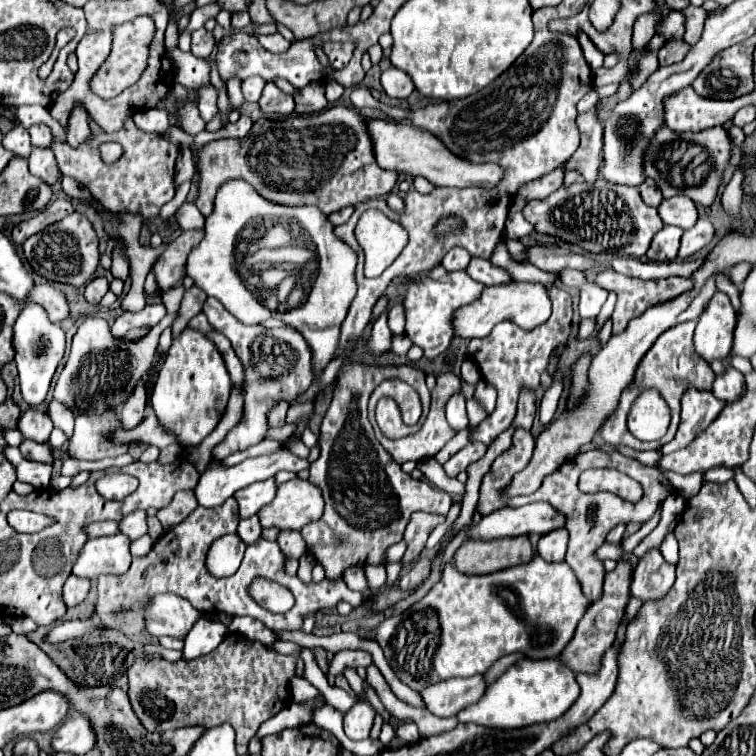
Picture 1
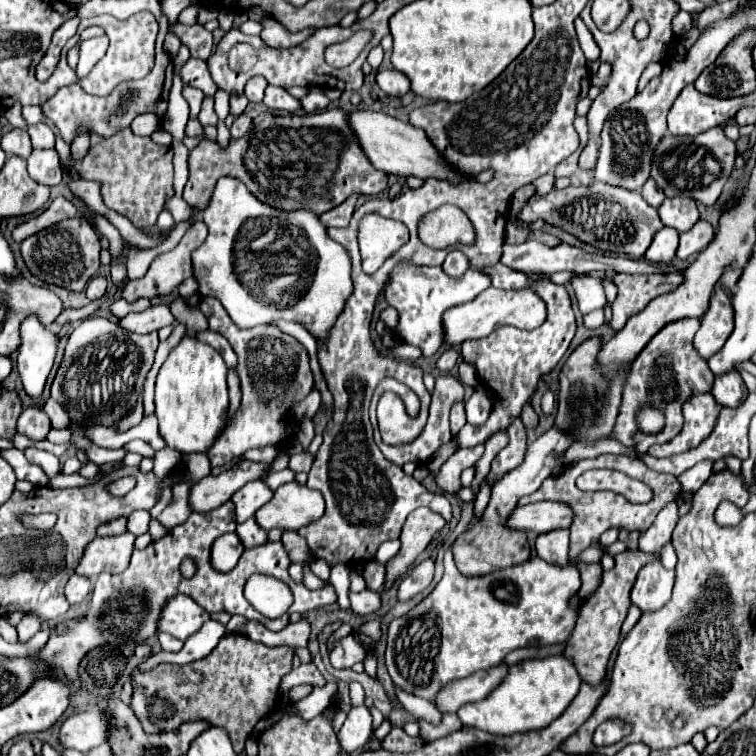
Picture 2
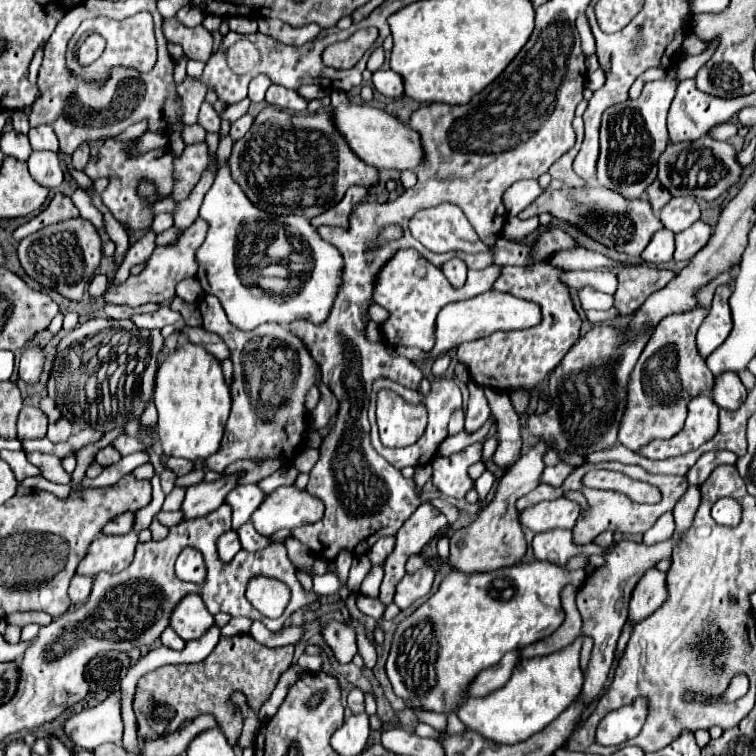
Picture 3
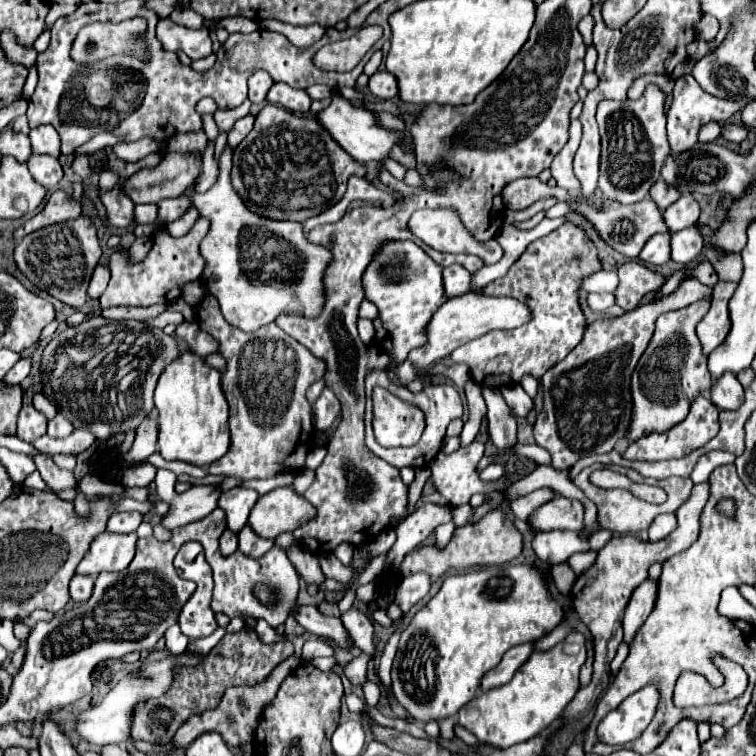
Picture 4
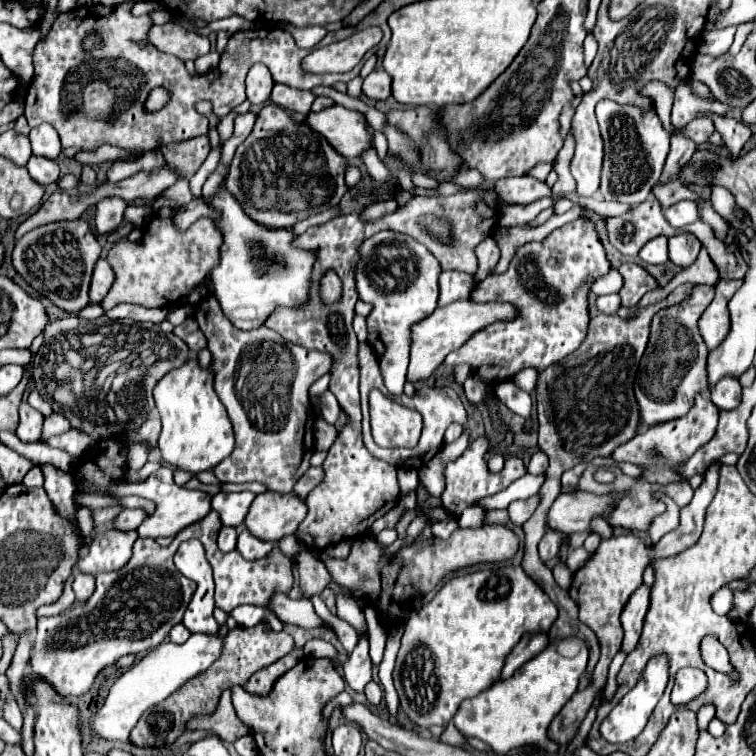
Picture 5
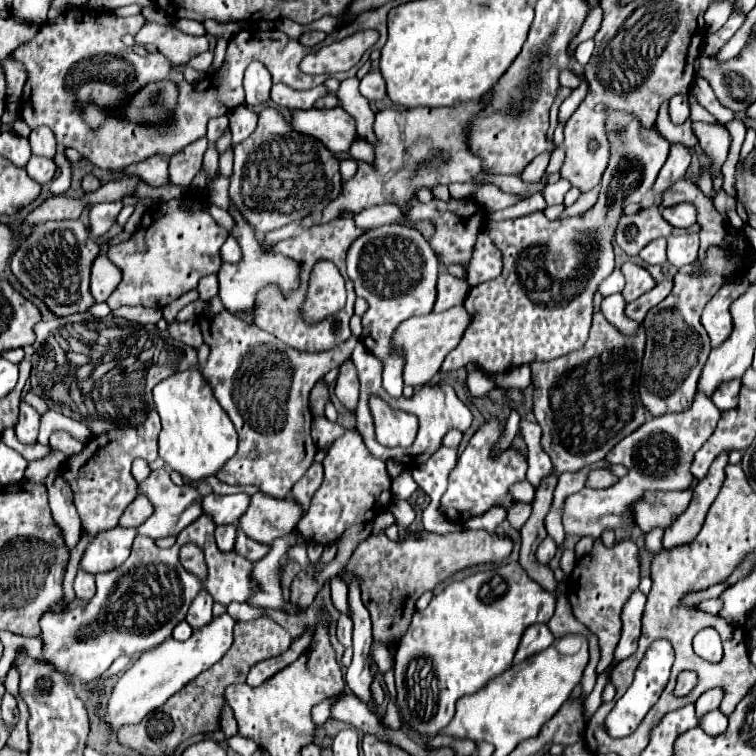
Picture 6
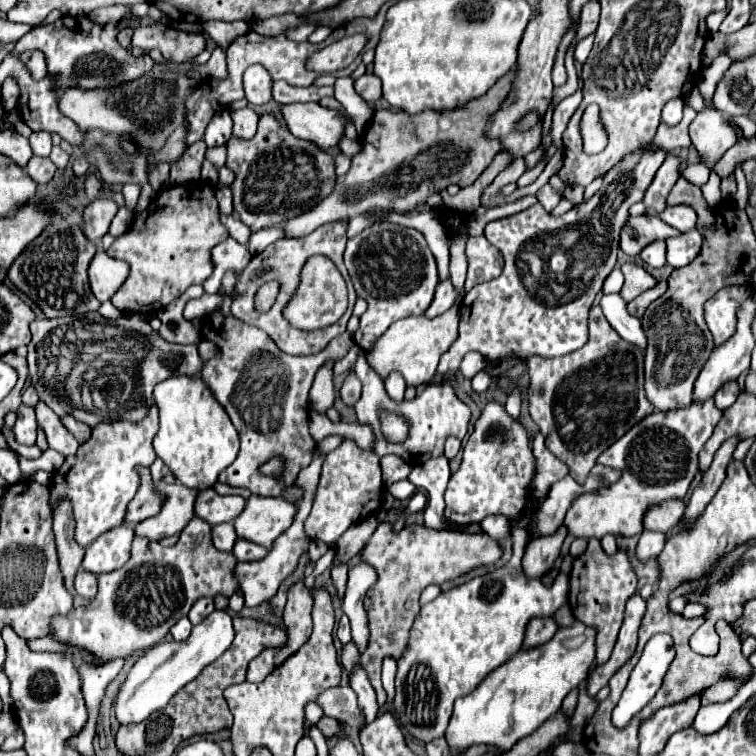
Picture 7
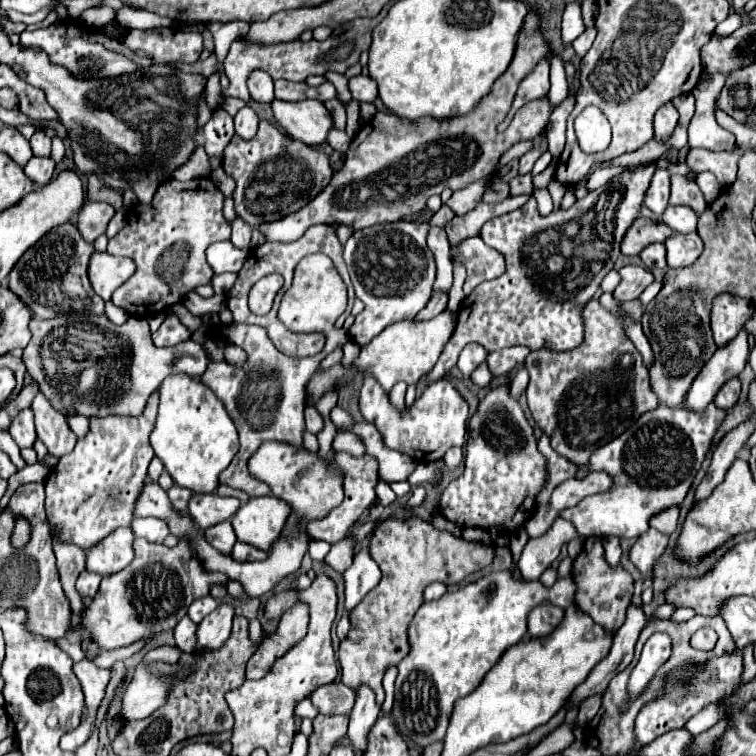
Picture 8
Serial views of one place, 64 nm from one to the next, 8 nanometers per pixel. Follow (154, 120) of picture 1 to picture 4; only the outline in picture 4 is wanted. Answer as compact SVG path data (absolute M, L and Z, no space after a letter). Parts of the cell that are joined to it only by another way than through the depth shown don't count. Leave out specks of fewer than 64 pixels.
M102 132L100 134L97 134L94 138L92 138L87 143L83 144L82 146L79 146L74 151L74 155L78 154L92 154L99 149L103 149L108 147L113 147L116 144L121 143L121 138L117 137L113 134L110 134L109 132Z

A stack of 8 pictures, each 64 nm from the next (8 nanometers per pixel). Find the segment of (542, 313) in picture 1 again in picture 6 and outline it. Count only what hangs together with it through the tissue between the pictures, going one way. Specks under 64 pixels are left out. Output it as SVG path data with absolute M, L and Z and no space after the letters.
M464 304L444 310L440 314L432 312L428 316L416 316L400 324L394 334L394 348L404 348L406 352L406 368L403 369L405 385L423 386L440 370L446 354L458 346L466 326L470 324L472 314L464 308Z

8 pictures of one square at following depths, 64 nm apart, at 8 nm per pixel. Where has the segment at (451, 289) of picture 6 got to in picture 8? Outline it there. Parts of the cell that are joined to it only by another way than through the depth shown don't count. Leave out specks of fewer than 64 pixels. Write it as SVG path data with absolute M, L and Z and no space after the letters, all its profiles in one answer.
M434 292L430 302L426 304L426 308L416 316L416 320L430 320L434 316L438 316L440 312L444 312L448 306L448 292Z

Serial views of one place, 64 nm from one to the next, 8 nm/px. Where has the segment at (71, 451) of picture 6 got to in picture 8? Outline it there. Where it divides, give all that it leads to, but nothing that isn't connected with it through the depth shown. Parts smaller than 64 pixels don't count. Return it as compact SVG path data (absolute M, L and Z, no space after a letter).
M40 392L36 394L36 398L32 402L32 410L36 416L38 438L46 444L46 448L52 456L60 458L60 456L68 454L70 450L74 450L78 438L66 424L66 416L62 412L54 410Z

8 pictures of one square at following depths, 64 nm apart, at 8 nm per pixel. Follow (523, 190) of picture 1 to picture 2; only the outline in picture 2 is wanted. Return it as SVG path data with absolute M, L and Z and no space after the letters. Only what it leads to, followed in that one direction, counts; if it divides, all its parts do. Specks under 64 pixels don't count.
M546 174L546 176L536 178L532 184L534 184L534 188L536 188L536 194L542 196L542 194L548 194L548 192L554 188L554 182L556 182L554 174Z

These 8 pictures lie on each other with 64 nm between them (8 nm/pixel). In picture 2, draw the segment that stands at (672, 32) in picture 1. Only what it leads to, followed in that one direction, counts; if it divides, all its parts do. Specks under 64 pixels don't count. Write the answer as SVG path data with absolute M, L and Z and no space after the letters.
M678 12L674 18L672 18L672 32L676 38L684 36L692 26L692 20L690 20L690 14L688 12Z

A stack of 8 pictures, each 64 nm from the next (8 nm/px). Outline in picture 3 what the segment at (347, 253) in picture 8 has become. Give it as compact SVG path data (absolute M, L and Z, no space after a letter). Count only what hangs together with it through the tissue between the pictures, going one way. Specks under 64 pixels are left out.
M400 250L382 268L374 288L374 302L390 312L390 320L380 326L384 340L390 346L416 346L424 352L430 352L434 348L434 322L438 312L450 302L468 300L490 290L500 270L502 266L496 264L488 266L486 270L468 270L466 284L462 288L454 288L450 286L442 270L438 266L432 266L426 258L418 256L416 250Z

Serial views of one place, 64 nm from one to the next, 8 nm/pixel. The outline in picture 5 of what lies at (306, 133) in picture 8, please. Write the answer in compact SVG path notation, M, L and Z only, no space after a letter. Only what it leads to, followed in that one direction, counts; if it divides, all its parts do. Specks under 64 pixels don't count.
M334 104L334 106L330 106L330 108L326 108L326 110L320 110L320 112L310 112L306 124L308 124L312 130L320 132L322 136L326 136L328 142L330 142L342 156L346 156L346 158L360 158L366 150L374 148L374 144L372 144L372 134L370 134L368 128L366 128L366 118L364 118L360 112L352 112L352 110L348 110L348 108L340 106L340 104Z

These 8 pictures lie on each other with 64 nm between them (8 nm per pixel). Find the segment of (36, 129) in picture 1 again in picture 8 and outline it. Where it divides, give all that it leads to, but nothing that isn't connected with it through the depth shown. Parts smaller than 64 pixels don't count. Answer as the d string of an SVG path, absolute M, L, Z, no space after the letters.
M44 130L34 132L34 136L30 138L30 146L36 156L50 156L50 138L44 134Z

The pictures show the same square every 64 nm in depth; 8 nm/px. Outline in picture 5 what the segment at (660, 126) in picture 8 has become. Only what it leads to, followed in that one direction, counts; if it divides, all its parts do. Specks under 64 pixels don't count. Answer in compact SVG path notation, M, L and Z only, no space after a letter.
M692 78L682 82L682 86L676 86L674 90L674 106L672 106L672 126L674 130L682 130L694 120L698 114L718 114L726 116L730 112L728 106L724 106L718 100L708 100L700 98L692 90Z

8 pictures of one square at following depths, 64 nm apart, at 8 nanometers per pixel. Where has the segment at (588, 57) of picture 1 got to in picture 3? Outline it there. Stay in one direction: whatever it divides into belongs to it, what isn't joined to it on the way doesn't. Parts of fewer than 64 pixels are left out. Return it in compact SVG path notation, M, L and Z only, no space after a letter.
M578 16L576 18L576 28L578 28L578 34L580 34L580 40L582 40L582 50L586 56L592 56L596 52L596 46L594 46L594 36L590 32L590 26L588 26L588 20L584 16Z

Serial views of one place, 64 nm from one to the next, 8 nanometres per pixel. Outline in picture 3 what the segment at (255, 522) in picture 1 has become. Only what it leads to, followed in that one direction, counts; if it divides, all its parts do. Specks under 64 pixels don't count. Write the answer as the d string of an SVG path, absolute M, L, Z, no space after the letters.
M246 522L246 526L240 526L236 532L238 532L238 536L240 536L242 548L244 548L244 550L248 550L248 552L262 550L262 548L266 548L266 546L270 544L270 538L268 538L268 536L258 534L252 522Z

